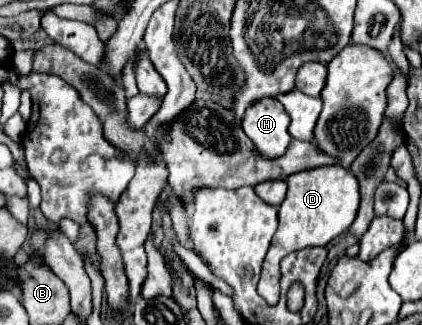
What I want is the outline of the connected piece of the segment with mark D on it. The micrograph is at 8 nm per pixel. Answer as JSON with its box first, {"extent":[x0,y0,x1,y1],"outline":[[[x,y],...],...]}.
{"extent":[258,164,358,306],"outline":[[[340,164],[334,166],[320,166],[320,168],[310,168],[296,172],[288,176],[286,180],[288,192],[284,202],[280,204],[278,210],[278,230],[270,242],[264,266],[262,266],[262,276],[258,282],[258,294],[274,306],[280,296],[280,266],[278,262],[300,248],[308,246],[326,246],[332,238],[340,236],[350,228],[350,224],[356,218],[358,212],[358,180],[350,170],[344,170]]]}

